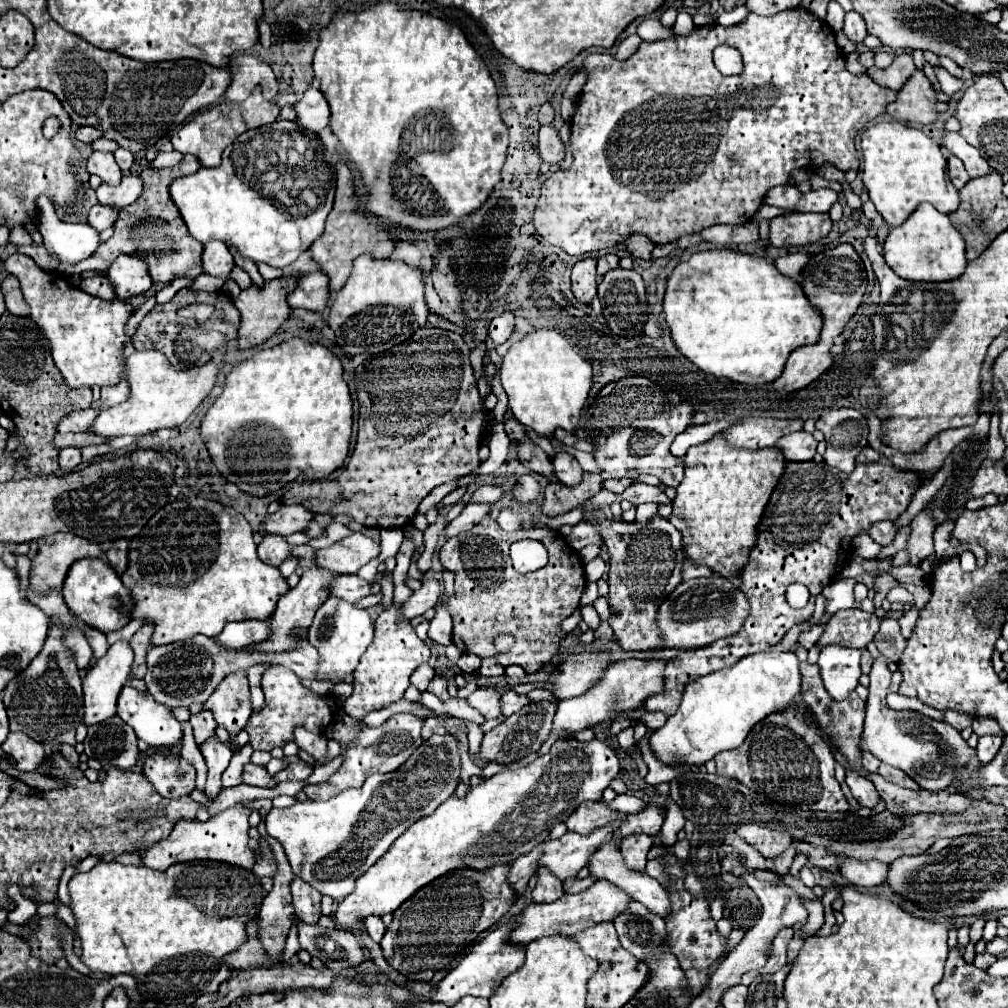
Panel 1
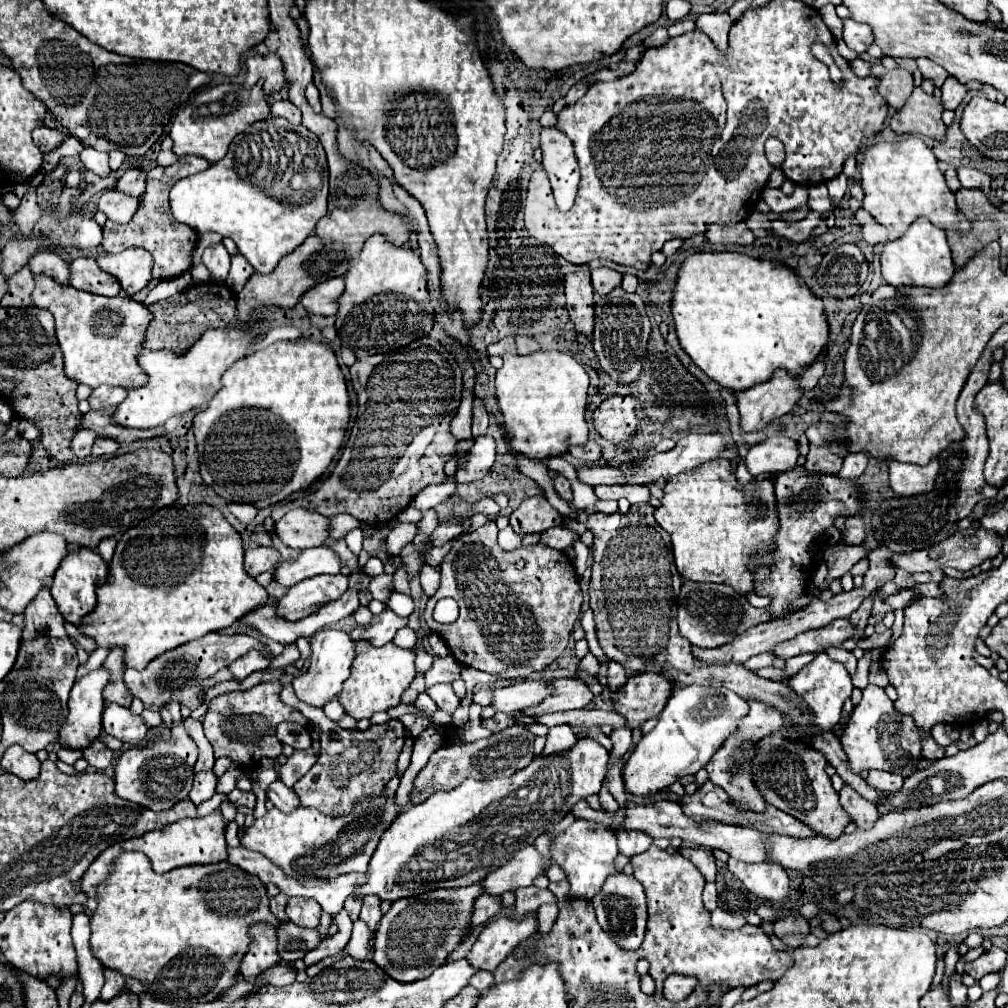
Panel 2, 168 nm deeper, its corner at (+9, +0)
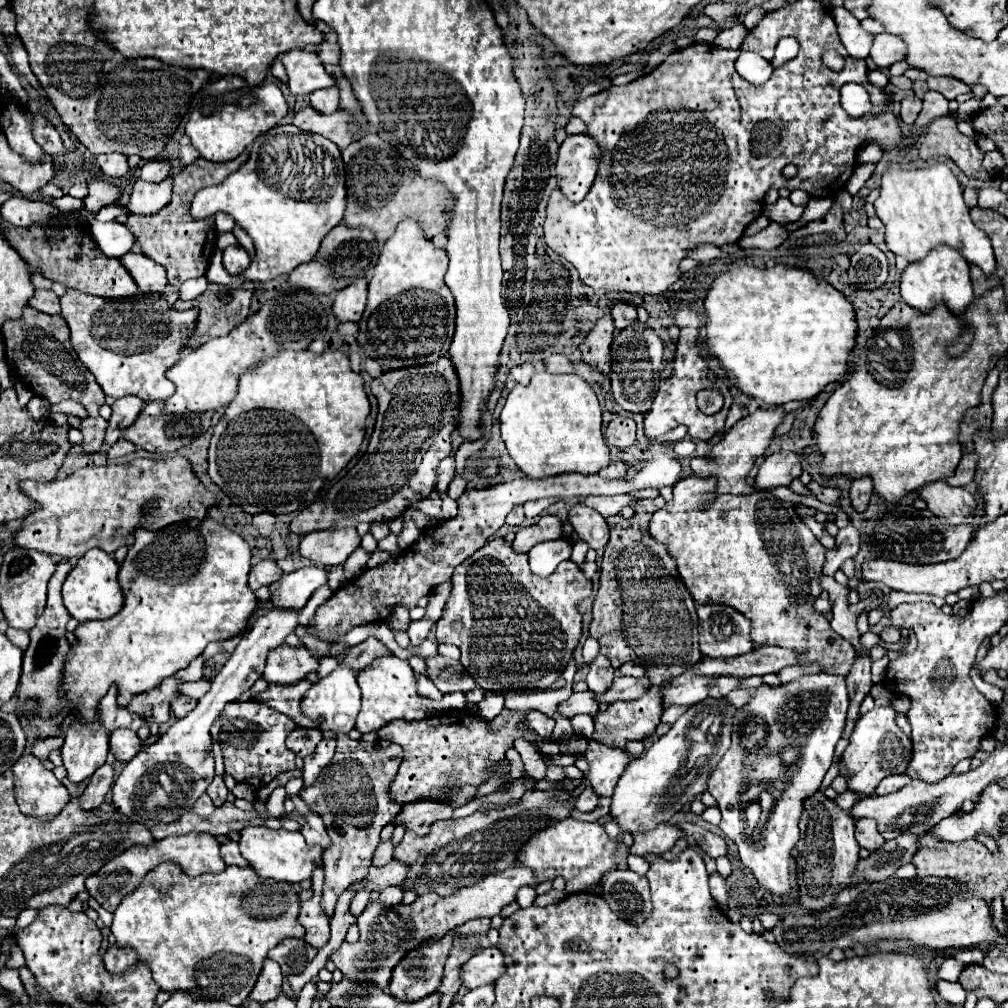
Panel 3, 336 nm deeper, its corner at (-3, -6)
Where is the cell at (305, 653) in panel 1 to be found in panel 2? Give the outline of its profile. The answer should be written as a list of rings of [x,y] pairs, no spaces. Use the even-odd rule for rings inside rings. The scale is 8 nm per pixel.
[[[208,633],[200,639],[194,639],[186,645],[180,645],[180,647],[156,657],[144,671],[126,669],[124,685],[128,687],[130,695],[140,699],[144,703],[144,709],[150,709],[150,711],[160,711],[160,707],[166,705],[168,701],[178,701],[180,705],[184,705],[188,709],[196,709],[198,697],[200,697],[200,693],[196,693],[196,683],[212,677],[222,667],[228,667],[232,661],[236,661],[250,649],[268,649],[268,647],[248,635],[222,637],[218,633]]]

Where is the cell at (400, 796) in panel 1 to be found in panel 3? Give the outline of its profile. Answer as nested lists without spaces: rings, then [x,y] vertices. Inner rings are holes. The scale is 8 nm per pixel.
[[[264,825],[260,827],[244,827],[242,829],[242,841],[240,851],[244,859],[252,865],[252,869],[260,877],[270,877],[276,881],[286,883],[302,883],[306,879],[312,879],[312,873],[316,867],[324,867],[322,863],[322,847],[308,847],[300,831],[286,831],[286,829],[268,829]]]

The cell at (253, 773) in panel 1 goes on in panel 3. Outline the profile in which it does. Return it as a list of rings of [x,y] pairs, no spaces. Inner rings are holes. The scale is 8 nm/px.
[[[294,795],[292,797],[292,803],[294,803],[294,811],[298,811],[302,817],[304,817],[304,823],[300,827],[300,833],[304,835],[306,843],[308,845],[320,845],[320,847],[328,847],[330,845],[330,839],[328,839],[328,833],[326,833],[326,827],[322,823],[322,817],[318,813],[314,813],[302,799],[300,795]]]

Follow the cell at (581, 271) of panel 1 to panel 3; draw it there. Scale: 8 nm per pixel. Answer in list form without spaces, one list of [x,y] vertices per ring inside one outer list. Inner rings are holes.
[[[610,311],[594,323],[594,327],[586,333],[584,343],[580,345],[582,359],[586,363],[596,365],[602,373],[610,371],[610,343],[612,343],[612,333],[614,333],[614,321]]]

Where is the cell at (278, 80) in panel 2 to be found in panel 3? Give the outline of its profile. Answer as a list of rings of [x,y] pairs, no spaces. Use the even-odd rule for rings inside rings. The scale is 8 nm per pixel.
[[[316,47],[310,49],[292,49],[282,55],[288,75],[288,89],[292,95],[310,95],[316,89],[334,85],[334,77],[324,71],[322,61],[316,55]]]

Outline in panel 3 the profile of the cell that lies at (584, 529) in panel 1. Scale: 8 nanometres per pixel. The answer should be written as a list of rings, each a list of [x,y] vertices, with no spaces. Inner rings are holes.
[[[566,537],[538,543],[528,551],[530,569],[540,577],[548,577],[558,567],[558,563],[570,559],[570,555],[572,555],[572,543]]]

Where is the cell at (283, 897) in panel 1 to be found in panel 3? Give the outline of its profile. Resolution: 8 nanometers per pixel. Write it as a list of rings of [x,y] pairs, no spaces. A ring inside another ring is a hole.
[[[266,959],[264,961],[264,967],[262,967],[262,973],[250,993],[248,999],[254,999],[254,1001],[272,1001],[276,999],[276,995],[280,993],[280,987],[282,987],[282,971],[280,971],[280,965],[272,959]]]

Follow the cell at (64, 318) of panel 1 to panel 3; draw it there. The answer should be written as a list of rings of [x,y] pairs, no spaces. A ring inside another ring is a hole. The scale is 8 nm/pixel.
[[[58,281],[52,283],[52,291],[58,297],[62,295],[60,315],[70,327],[72,347],[84,367],[92,371],[104,395],[114,399],[136,395],[148,403],[156,399],[164,401],[174,393],[174,383],[164,373],[178,361],[180,349],[192,335],[198,317],[196,309],[176,311],[158,293],[136,295],[132,299],[104,299],[66,289]]]

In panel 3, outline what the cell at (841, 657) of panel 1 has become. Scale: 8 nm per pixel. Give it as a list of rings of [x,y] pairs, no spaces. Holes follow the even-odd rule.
[[[804,675],[792,683],[780,687],[760,685],[752,695],[752,701],[738,709],[732,721],[732,747],[720,759],[716,771],[708,781],[708,791],[718,801],[722,811],[720,829],[728,839],[738,845],[740,861],[750,873],[756,877],[758,885],[764,887],[768,893],[784,897],[790,893],[790,851],[798,843],[800,831],[798,821],[802,815],[802,803],[814,791],[820,789],[822,779],[832,765],[834,747],[844,733],[846,713],[848,713],[848,689],[846,679],[842,675]],[[770,793],[772,805],[768,811],[760,805],[760,795]]]

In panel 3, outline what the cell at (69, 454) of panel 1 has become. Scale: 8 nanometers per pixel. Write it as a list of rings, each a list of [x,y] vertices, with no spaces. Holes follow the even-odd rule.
[[[126,395],[126,397],[116,399],[116,403],[112,405],[110,427],[108,427],[104,438],[106,447],[112,447],[118,441],[120,429],[124,429],[124,427],[128,427],[130,423],[136,421],[142,407],[144,407],[144,401],[140,397],[136,397],[136,395]]]

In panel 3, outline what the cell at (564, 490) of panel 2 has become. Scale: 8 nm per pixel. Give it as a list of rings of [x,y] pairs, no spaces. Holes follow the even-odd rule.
[[[576,503],[576,505],[572,505],[572,509],[568,513],[568,521],[572,523],[574,531],[584,541],[588,541],[588,545],[592,549],[598,551],[598,549],[606,547],[608,525],[606,525],[606,519],[598,511],[592,511],[590,507],[584,507],[582,503]]]

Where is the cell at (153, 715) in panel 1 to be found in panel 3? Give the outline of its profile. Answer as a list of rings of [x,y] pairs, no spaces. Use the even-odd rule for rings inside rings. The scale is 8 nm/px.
[[[116,729],[110,733],[110,751],[118,761],[130,761],[140,749],[142,741],[132,729]]]

